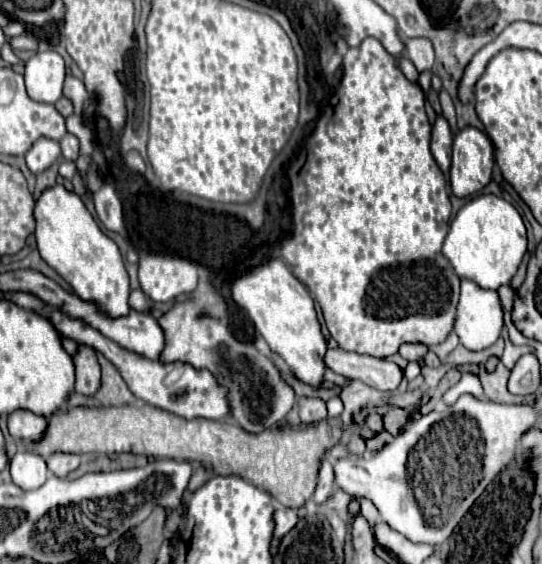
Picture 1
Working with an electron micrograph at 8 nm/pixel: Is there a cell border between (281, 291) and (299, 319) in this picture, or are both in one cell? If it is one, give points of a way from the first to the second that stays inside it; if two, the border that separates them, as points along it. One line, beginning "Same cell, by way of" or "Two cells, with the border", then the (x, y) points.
Same cell, by way of (292, 305)

